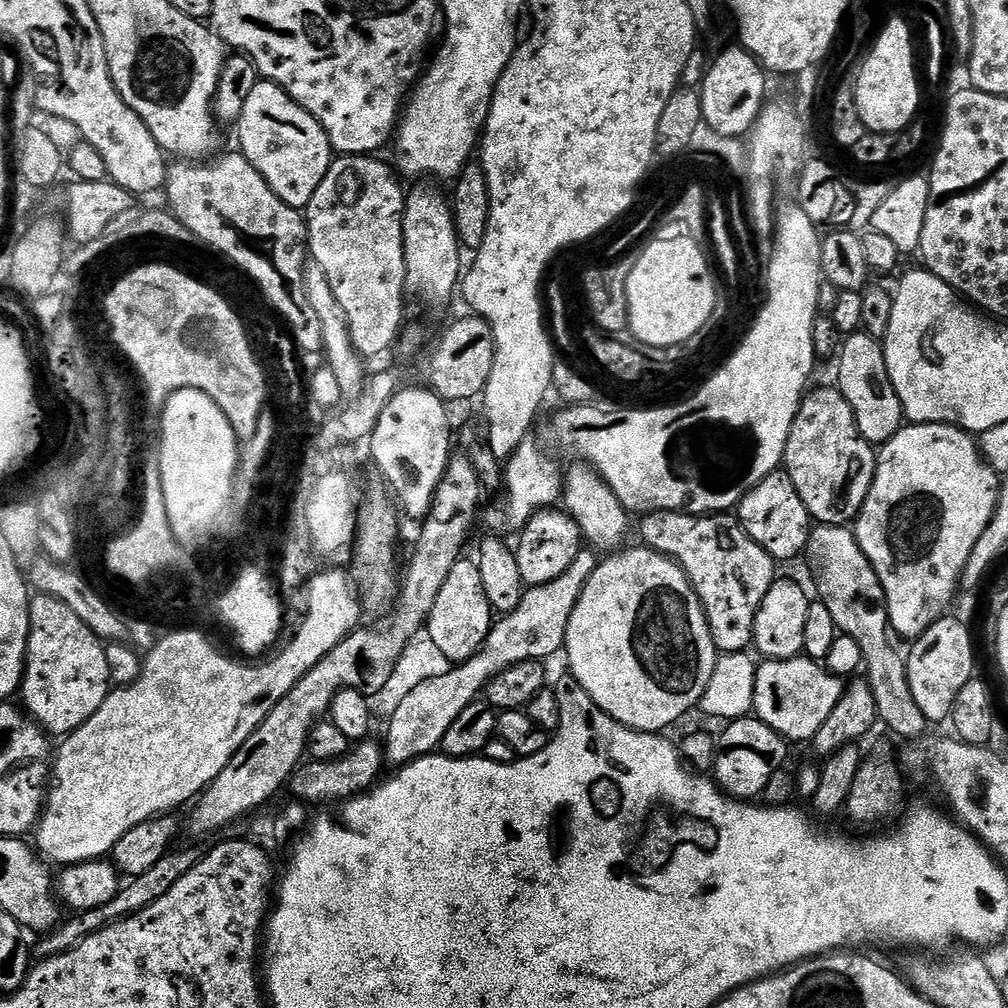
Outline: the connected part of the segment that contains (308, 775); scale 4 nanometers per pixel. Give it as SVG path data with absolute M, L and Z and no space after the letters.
M365 738L353 743L348 751L336 760L312 760L301 763L300 767L292 773L290 789L292 788L293 794L291 795L308 806L313 806L313 804L332 806L337 802L350 800L362 792L367 792L381 779L380 771L383 768L386 768L385 749L381 745L379 748L372 738Z

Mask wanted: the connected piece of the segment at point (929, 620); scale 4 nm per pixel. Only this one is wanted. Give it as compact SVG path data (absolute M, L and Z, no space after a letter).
M913 424L898 430L894 438L890 438L879 449L876 457L876 473L874 482L870 486L870 494L866 494L866 502L862 502L862 510L854 521L854 531L858 538L858 546L862 546L862 554L870 558L870 566L878 574L882 582L882 590L886 590L886 602L888 603L888 623L891 631L900 636L905 636L908 642L915 641L921 636L934 621L941 619L949 611L952 599L958 596L960 587L960 575L970 558L970 550L974 550L974 542L982 538L982 530L992 521L992 515L996 512L996 499L1000 496L1002 480L998 473L984 461L980 455L980 445L963 428L953 428L951 424Z

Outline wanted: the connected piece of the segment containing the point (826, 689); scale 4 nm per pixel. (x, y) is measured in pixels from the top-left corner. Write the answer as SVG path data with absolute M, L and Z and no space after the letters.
M764 660L756 669L754 682L755 719L766 722L766 726L789 742L811 741L818 734L822 722L830 718L830 710L838 706L838 698L842 698L845 687L841 677L815 660Z

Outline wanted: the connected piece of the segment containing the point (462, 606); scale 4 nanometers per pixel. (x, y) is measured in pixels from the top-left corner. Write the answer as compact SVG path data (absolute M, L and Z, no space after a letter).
M462 558L454 566L454 570L450 570L450 575L434 602L434 610L430 610L426 627L434 638L435 645L442 650L450 664L455 666L465 664L471 656L479 652L493 623L494 613L486 598L486 586L482 586L480 565L475 559Z

